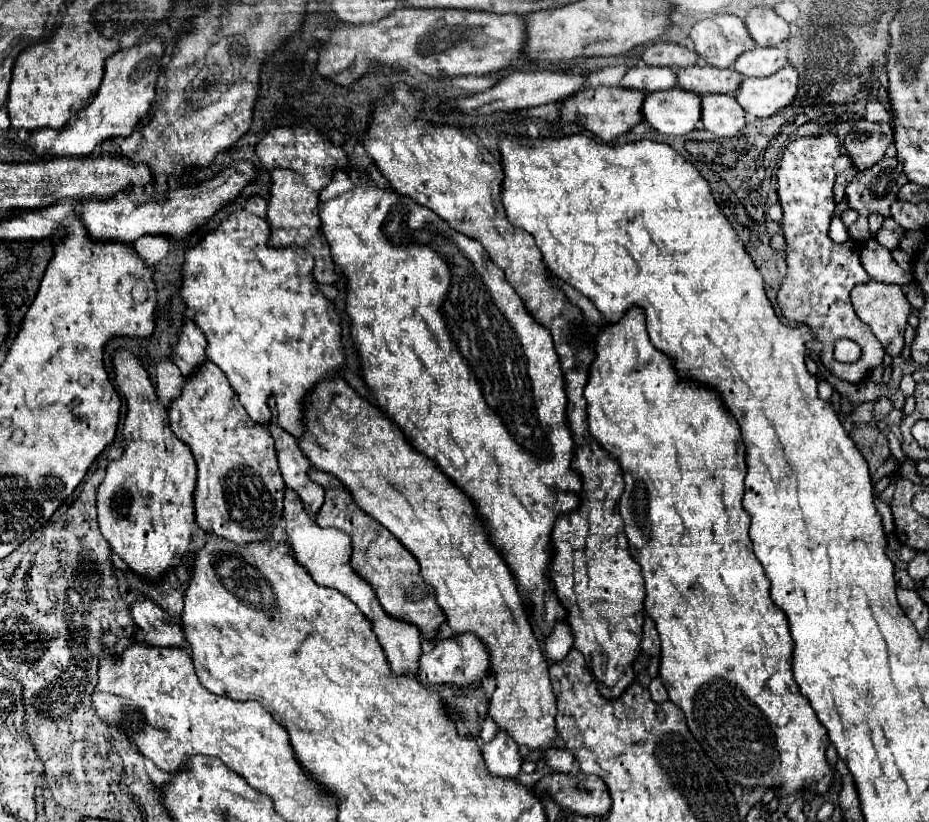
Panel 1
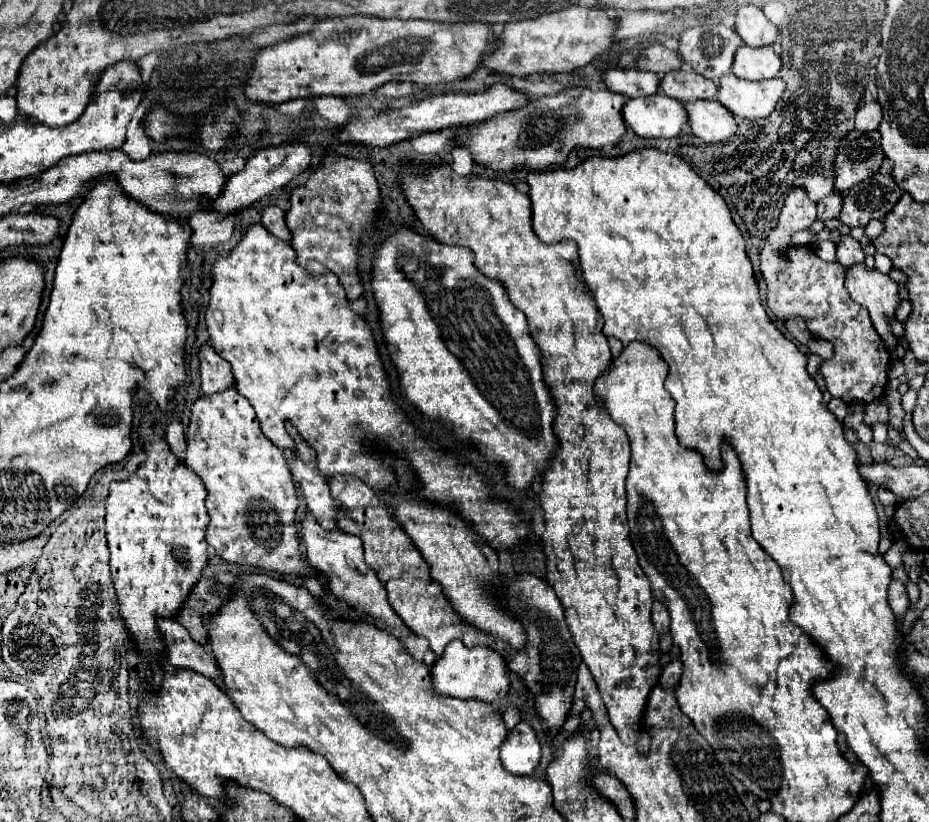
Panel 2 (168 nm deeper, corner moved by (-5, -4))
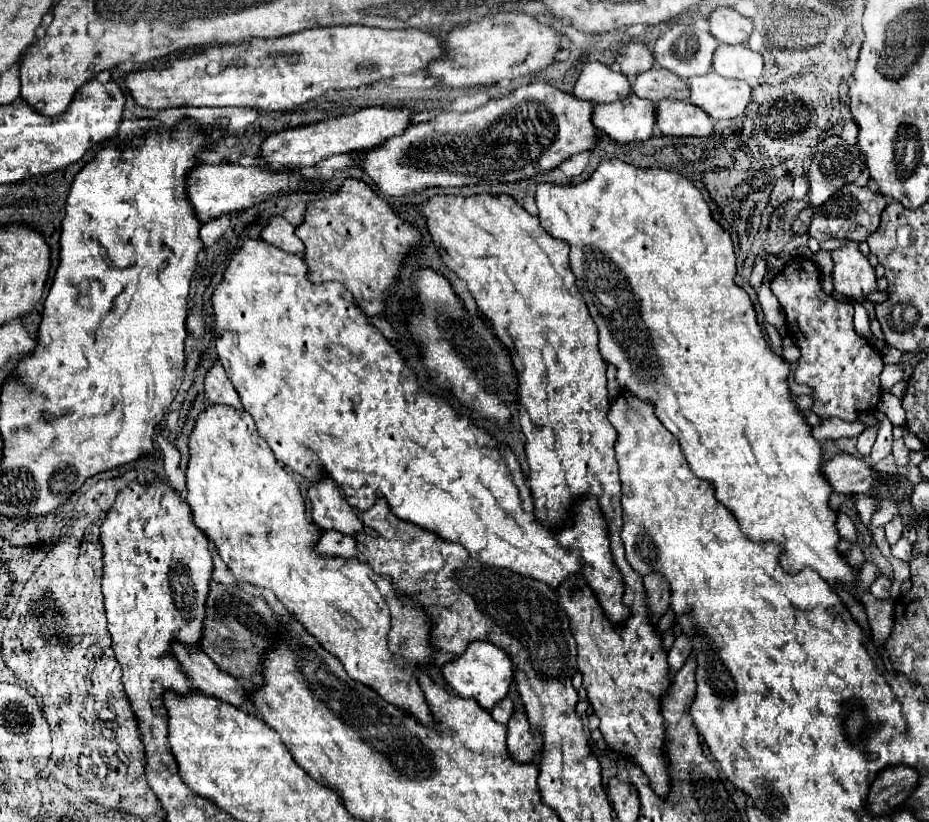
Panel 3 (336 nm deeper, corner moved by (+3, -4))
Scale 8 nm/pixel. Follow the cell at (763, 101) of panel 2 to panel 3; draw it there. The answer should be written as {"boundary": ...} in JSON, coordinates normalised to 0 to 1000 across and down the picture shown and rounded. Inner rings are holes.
{"boundary":[[[769,86],[758,91],[758,94],[741,96],[741,103],[743,103],[743,111],[745,111],[743,125],[747,125],[753,133],[758,133],[771,147],[775,147],[775,145],[790,145],[790,142],[799,140],[801,133],[805,130],[805,125],[809,123],[809,106],[803,99],[779,96],[779,94],[771,91]]]}

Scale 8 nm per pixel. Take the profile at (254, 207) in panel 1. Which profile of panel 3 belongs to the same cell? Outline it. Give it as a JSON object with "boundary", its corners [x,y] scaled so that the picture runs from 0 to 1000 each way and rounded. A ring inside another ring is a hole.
{"boundary":[[[295,262],[288,266],[286,276],[282,279],[282,286],[280,286],[286,296],[293,296],[295,300],[304,303],[304,305],[310,305],[310,308],[327,308],[327,298],[323,296],[323,291],[319,291],[319,283],[316,283],[316,274],[312,274],[306,264],[301,262]]]}

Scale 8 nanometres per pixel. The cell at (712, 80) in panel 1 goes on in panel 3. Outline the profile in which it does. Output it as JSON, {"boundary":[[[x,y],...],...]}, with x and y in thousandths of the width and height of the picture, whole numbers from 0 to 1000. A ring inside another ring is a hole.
{"boundary":[[[704,82],[702,86],[695,86],[691,91],[687,91],[680,101],[680,111],[687,116],[687,118],[693,118],[693,120],[700,120],[704,125],[713,123],[713,120],[743,120],[743,106],[741,101],[717,86],[717,84],[708,84]]]}

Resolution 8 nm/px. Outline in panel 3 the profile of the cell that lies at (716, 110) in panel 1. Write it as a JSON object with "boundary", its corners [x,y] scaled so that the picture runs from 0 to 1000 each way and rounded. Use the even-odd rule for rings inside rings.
{"boundary":[[[715,120],[706,125],[706,150],[715,164],[741,164],[741,167],[764,167],[769,150],[764,140],[745,128],[743,123]]]}

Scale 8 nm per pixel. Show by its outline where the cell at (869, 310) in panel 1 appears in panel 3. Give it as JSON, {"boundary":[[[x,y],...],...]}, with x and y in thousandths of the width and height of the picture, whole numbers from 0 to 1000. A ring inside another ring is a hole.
{"boundary":[[[915,293],[911,300],[896,305],[896,318],[898,318],[896,330],[898,352],[904,359],[911,359],[911,364],[928,366],[932,359],[945,354],[941,325],[924,305],[921,296]]]}

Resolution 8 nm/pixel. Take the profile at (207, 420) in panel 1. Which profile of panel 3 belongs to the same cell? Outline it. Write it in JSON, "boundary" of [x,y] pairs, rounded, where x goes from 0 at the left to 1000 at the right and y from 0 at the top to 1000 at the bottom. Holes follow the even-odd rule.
{"boundary":[[[224,493],[211,510],[202,532],[205,561],[200,571],[202,602],[209,636],[230,661],[235,675],[256,707],[293,717],[304,736],[355,792],[366,799],[375,821],[398,833],[411,850],[441,865],[456,882],[465,882],[459,850],[448,831],[446,811],[463,807],[465,787],[461,782],[461,751],[446,734],[422,717],[420,702],[405,700],[396,685],[388,680],[344,678],[336,670],[344,644],[329,631],[327,607],[319,585],[297,561],[288,539],[278,532],[273,510],[263,498],[248,493]]]}

